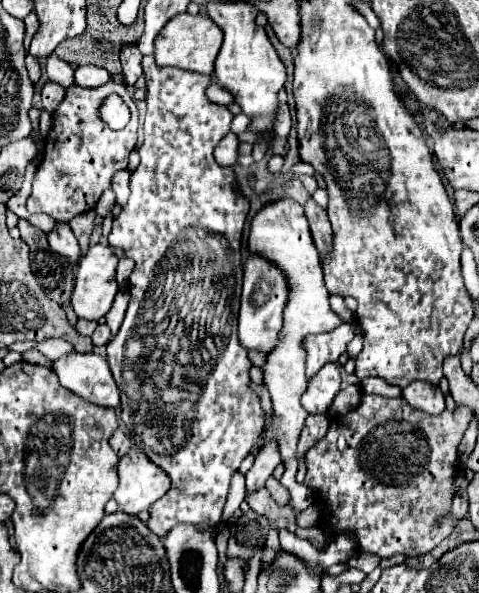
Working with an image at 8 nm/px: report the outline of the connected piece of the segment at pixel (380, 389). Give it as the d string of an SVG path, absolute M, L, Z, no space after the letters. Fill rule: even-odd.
M368 377L360 383L364 393L374 393L374 395L382 395L382 397L398 397L402 395L402 389L396 385L388 385L386 381L382 381L380 377Z

